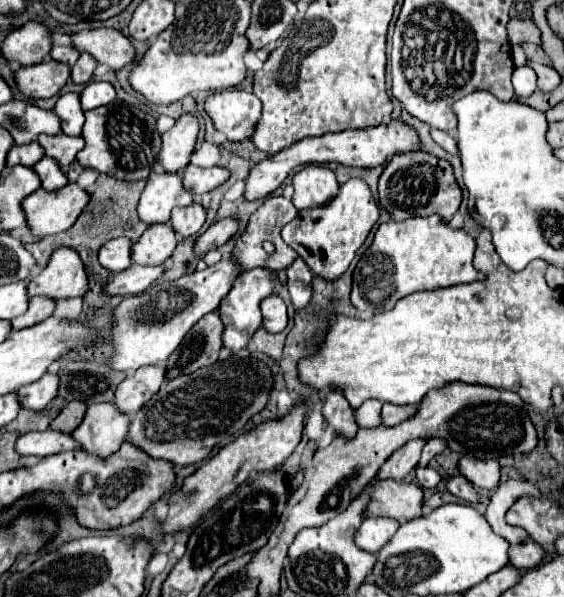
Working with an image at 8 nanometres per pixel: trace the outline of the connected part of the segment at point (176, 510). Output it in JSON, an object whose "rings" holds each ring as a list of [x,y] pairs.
{"rings":[[[301,399],[297,405],[293,405],[289,415],[281,419],[267,419],[257,427],[253,427],[251,431],[241,433],[235,441],[227,443],[217,455],[213,455],[205,465],[201,465],[193,475],[189,475],[185,479],[185,485],[177,493],[171,493],[169,497],[169,515],[161,525],[163,533],[175,533],[195,525],[199,517],[203,517],[209,509],[213,509],[221,499],[231,495],[253,471],[261,473],[283,465],[283,461],[295,451],[295,447],[301,441],[303,421],[309,403],[311,403],[309,399]]]}

